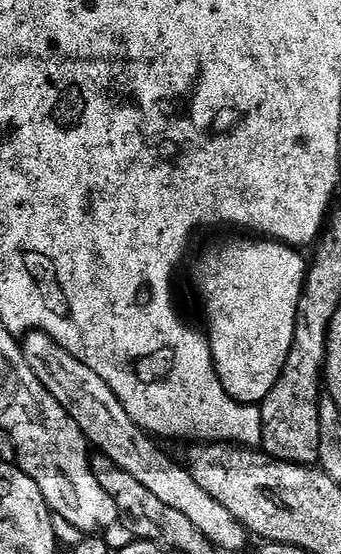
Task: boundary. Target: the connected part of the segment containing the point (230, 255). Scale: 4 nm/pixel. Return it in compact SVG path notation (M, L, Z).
M249 238L253 240L229 240L220 248L219 245L213 244L210 248L205 248L201 252L201 257L197 260L197 288L201 291L201 300L205 303L205 320L209 323L207 335L213 361L217 367L219 378L223 382L223 390L231 399L239 401L241 404L260 405L262 400L271 394L275 382L279 382L279 374L287 362L287 354L291 354L291 342L295 338L295 314L299 306L301 291L305 285L305 273L307 271L306 257L301 257L296 247L288 244L282 244L280 240L271 240L268 238Z

